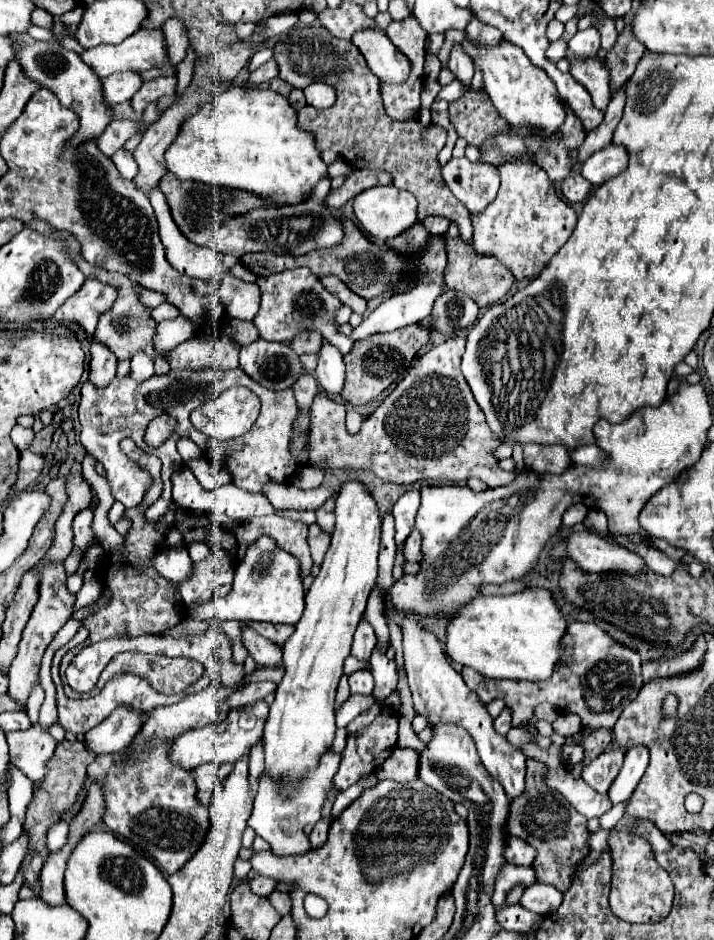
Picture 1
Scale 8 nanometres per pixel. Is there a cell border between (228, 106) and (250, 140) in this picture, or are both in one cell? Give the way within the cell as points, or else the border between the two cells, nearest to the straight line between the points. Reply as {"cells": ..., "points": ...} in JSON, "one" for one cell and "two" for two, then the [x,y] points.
{"cells":"one","points":[[230,118]]}

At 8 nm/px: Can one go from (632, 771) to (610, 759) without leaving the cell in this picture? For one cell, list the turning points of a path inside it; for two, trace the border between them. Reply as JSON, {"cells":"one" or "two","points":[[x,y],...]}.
{"cells":"two","points":[[608,795],[610,785],[613,784],[615,778],[617,778],[618,776],[618,773],[621,771],[626,751]]}

